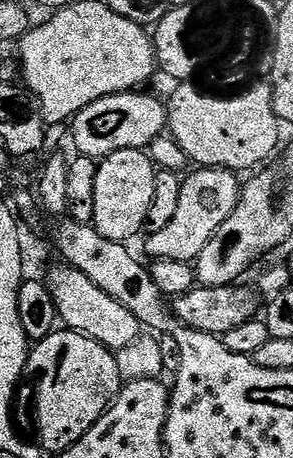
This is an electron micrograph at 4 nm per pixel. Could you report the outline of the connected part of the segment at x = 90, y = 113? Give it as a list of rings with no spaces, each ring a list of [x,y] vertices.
[[[145,90],[120,92],[91,102],[91,106],[73,117],[71,127],[73,144],[77,147],[76,151],[83,156],[104,158],[119,150],[145,150],[151,142],[155,142],[155,138],[166,131],[167,104],[164,99],[156,100],[155,97],[148,96]]]

